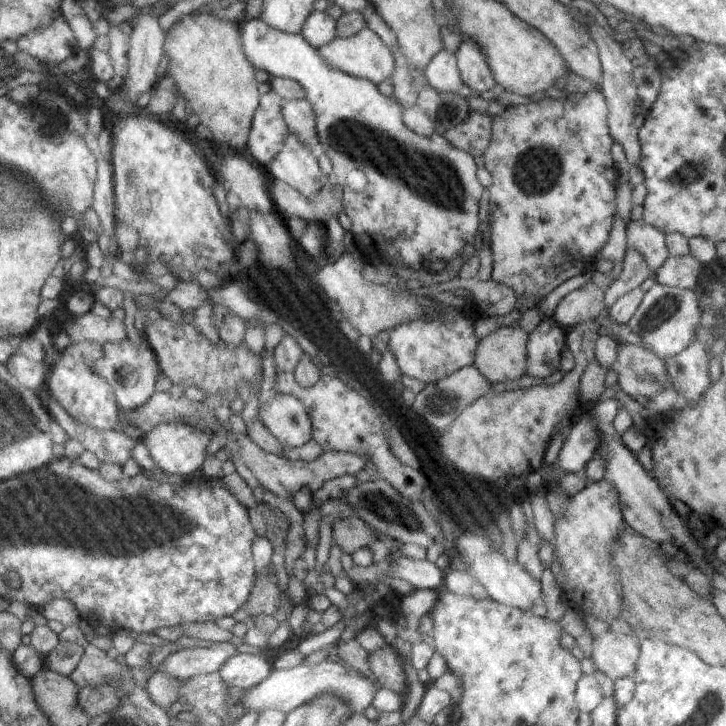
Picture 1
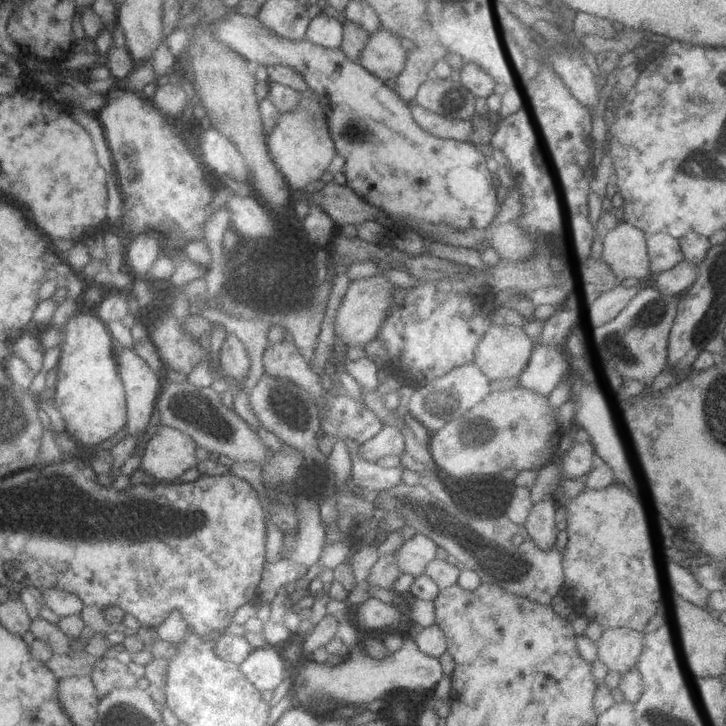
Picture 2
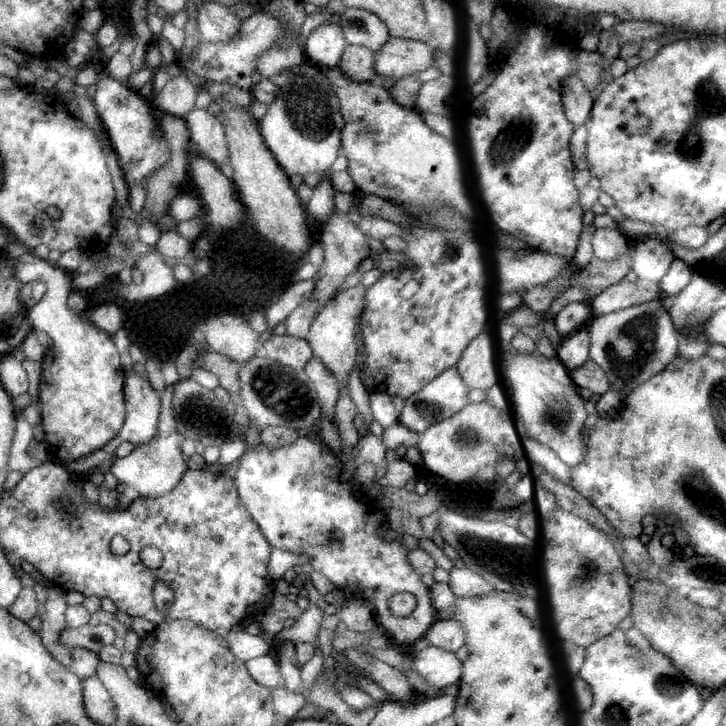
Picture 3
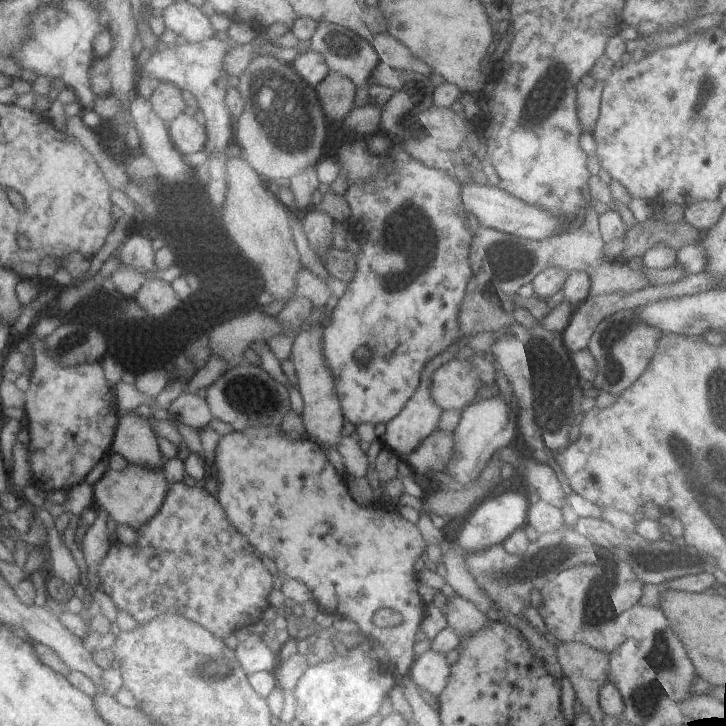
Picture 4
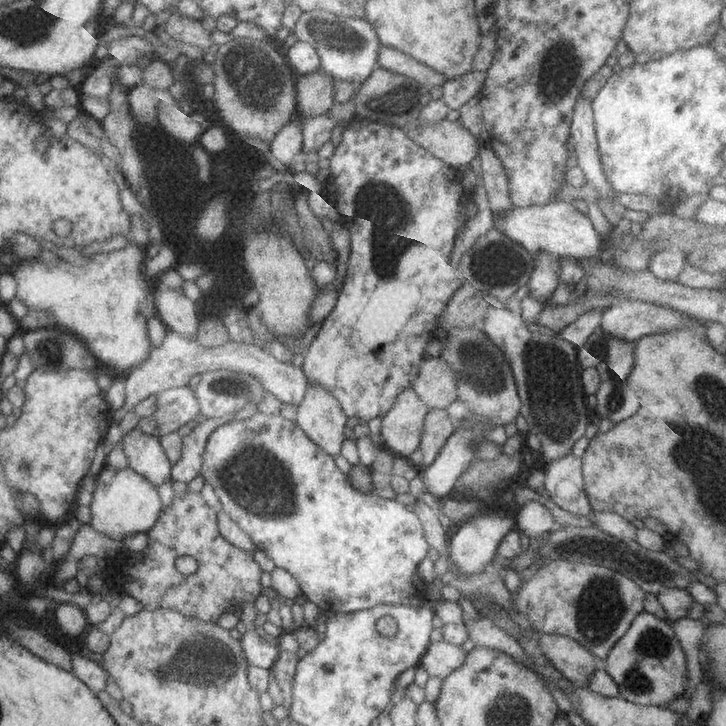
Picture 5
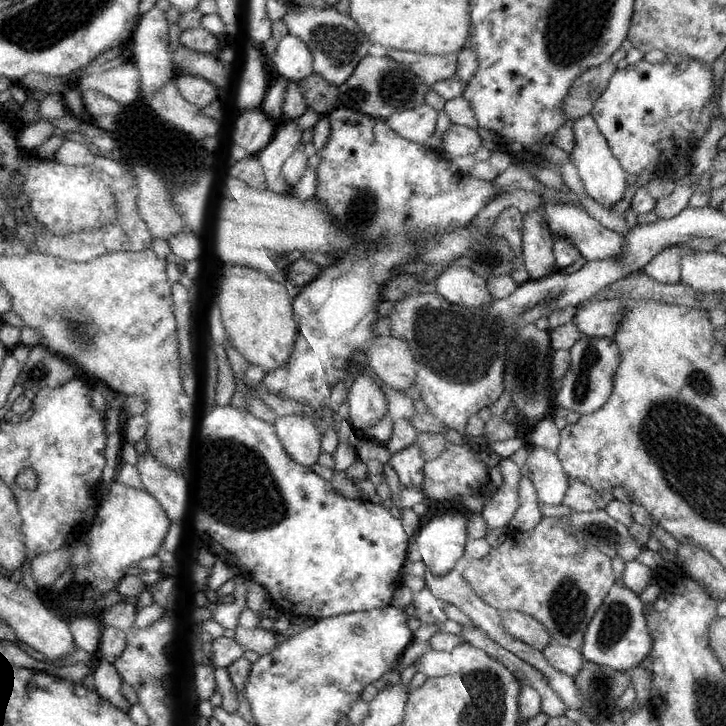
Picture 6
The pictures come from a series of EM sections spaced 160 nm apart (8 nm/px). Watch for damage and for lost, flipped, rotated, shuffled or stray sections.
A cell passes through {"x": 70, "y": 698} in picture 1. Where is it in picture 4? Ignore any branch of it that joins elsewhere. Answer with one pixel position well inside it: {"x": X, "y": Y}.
{"x": 123, "y": 720}

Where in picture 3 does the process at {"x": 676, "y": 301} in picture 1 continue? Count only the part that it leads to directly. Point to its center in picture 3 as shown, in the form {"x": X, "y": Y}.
{"x": 632, "y": 344}

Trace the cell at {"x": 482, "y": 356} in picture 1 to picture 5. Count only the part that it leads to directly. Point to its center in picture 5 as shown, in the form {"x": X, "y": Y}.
{"x": 436, "y": 385}

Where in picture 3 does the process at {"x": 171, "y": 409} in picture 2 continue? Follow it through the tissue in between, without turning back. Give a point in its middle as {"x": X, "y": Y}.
{"x": 200, "y": 416}

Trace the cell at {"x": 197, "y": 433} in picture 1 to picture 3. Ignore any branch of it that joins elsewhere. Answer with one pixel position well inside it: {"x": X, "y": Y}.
{"x": 155, "y": 469}

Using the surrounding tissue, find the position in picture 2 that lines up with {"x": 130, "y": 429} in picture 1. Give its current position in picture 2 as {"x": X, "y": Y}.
{"x": 135, "y": 427}

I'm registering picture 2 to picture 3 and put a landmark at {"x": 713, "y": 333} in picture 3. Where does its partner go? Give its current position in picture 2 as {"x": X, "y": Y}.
{"x": 708, "y": 336}

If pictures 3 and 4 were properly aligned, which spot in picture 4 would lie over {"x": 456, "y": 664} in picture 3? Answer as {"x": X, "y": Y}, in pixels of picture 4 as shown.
{"x": 439, "y": 678}

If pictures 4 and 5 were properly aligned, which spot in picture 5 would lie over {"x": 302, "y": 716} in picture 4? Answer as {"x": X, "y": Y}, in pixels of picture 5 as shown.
{"x": 306, "y": 711}

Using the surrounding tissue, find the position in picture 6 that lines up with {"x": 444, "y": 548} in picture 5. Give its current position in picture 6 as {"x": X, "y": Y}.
{"x": 420, "y": 529}

